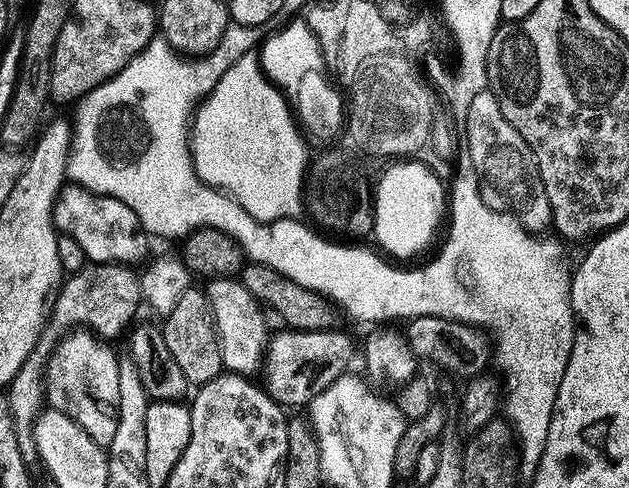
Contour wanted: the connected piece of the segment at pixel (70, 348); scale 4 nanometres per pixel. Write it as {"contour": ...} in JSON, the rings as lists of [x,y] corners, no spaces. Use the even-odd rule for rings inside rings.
{"contour":[[[74,329],[58,343],[58,348],[50,355],[50,360],[44,363],[45,402],[51,408],[61,411],[72,419],[99,447],[109,448],[116,433],[118,414],[123,410],[122,375],[118,372],[118,359],[109,342],[103,341],[89,329]]]}

